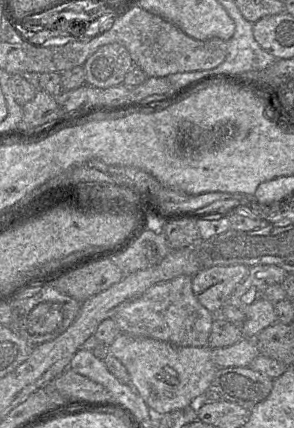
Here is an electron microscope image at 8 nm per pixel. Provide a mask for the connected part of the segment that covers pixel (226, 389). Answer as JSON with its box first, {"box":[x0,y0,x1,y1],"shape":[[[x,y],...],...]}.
{"box":[212,366,273,410],"shape":[[[249,366],[218,367],[212,386],[216,387],[223,400],[251,410],[270,394],[273,380]]]}

